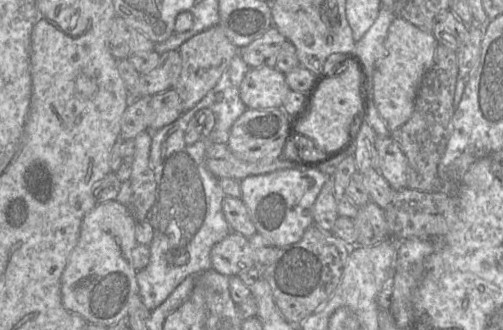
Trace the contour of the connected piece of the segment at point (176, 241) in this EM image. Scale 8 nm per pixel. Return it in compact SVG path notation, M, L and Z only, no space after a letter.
M196 107L184 111L176 121L160 130L151 131L149 160L155 179L153 204L145 219L140 222L147 222L152 226L153 238L149 245L149 263L136 275L139 296L150 311L161 305L186 277L198 276L212 269L210 257L212 248L232 231L222 210L225 194L220 187L220 179L212 174L206 163L208 147L214 141L207 138L192 145L185 143L187 126L195 114Z

